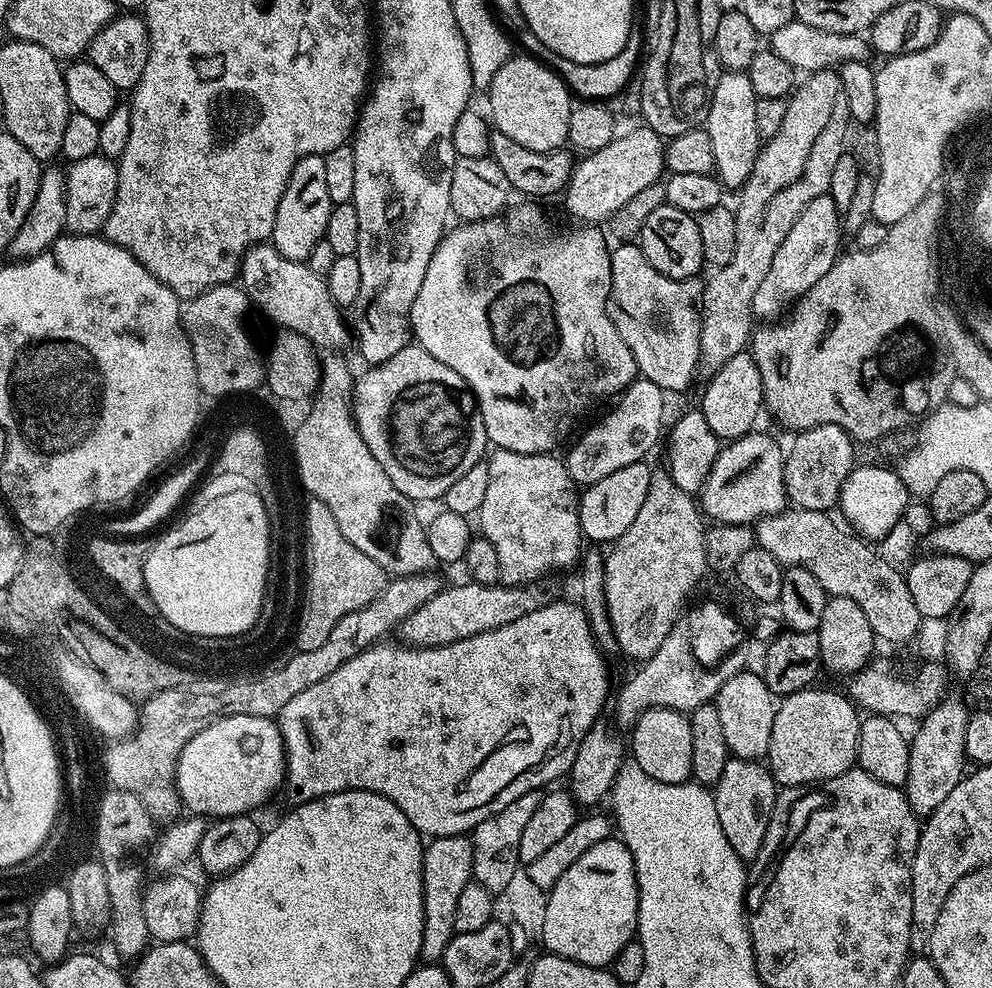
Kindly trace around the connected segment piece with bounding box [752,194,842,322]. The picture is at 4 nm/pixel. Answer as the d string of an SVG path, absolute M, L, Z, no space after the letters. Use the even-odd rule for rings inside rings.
M822 195L814 198L802 214L798 214L798 222L790 226L790 234L786 234L786 239L782 241L782 246L774 254L774 262L770 262L770 270L766 273L766 278L762 278L762 286L758 286L758 294L754 294L752 303L753 317L762 319L764 322L772 322L783 317L791 309L792 305L805 296L834 266L836 257L841 255L840 236L842 237L842 214L834 206L834 198Z

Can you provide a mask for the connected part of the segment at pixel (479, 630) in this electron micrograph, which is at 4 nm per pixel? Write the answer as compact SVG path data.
M547 583L530 584L456 584L446 586L426 606L414 610L400 623L399 639L405 645L418 648L446 646L450 642L458 642L462 638L474 638L474 634L486 634L486 630L498 630L498 626L507 626L526 614L531 614L542 606L551 604L554 593L547 588Z

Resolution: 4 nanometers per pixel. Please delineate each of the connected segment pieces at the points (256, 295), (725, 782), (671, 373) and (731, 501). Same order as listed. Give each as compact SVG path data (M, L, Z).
M271 242L254 244L242 258L238 280L249 301L255 307L257 304L276 326L302 334L302 338L320 350L344 350L340 348L347 344L349 347L350 328L345 313L336 305L334 298L330 298L327 279L314 274L307 262L282 258Z
M730 758L726 762L726 770L722 770L722 778L714 785L712 797L714 806L718 806L718 822L722 822L722 834L726 834L726 842L734 846L734 854L745 862L751 862L760 856L760 847L764 844L768 823L772 817L772 811L776 805L778 785L771 771L759 760L738 760Z
M636 242L617 243L611 254L608 313L622 342L630 346L639 375L657 384L665 393L686 391L700 368L700 299L704 297L705 281L700 278L675 280L654 270Z
M760 431L747 432L745 436L721 447L718 458L698 493L698 503L709 521L752 526L764 516L783 512L789 503L783 482L785 449L780 449L780 444L774 437Z

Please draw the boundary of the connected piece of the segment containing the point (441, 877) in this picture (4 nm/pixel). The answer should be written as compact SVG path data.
M467 835L437 836L427 841L424 850L424 925L422 926L422 948L420 960L424 962L443 961L448 943L456 935L454 913L458 897L466 885L473 883L474 846Z

